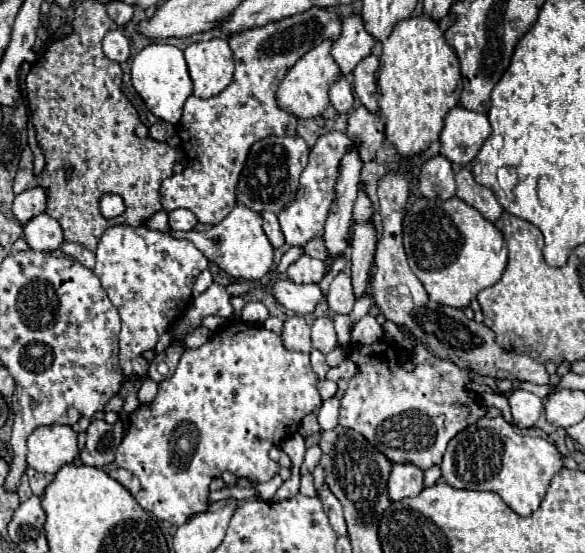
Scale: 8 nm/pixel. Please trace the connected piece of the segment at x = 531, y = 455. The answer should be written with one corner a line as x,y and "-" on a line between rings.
481,417
459,431
447,445
441,463
441,475
453,489
493,491
517,515
531,515
545,497
555,473
563,469
561,453
543,437
521,435
503,417

